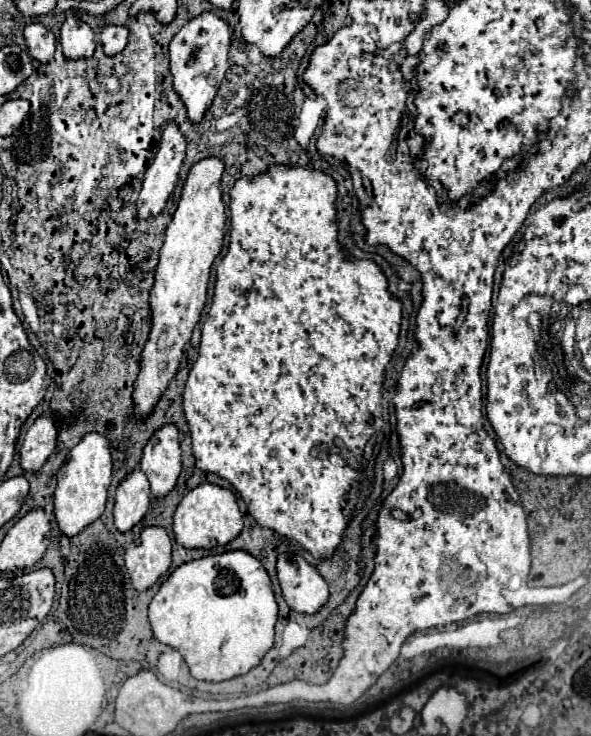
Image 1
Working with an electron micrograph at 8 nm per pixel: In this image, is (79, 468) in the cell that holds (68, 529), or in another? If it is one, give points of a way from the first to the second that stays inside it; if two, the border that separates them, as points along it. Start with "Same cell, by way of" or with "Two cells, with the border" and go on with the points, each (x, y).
Same cell, by way of (83, 480)

